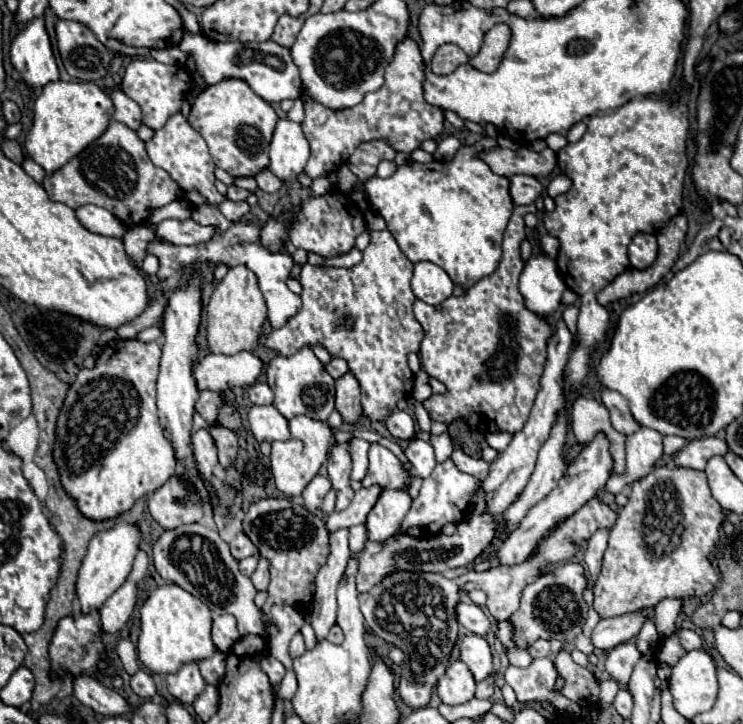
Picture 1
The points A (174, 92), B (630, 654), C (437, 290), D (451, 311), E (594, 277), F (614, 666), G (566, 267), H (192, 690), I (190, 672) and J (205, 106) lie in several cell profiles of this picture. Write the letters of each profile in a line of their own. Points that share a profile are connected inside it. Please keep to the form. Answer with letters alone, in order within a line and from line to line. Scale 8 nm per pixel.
A
B F
C
D
E G
H I
J

